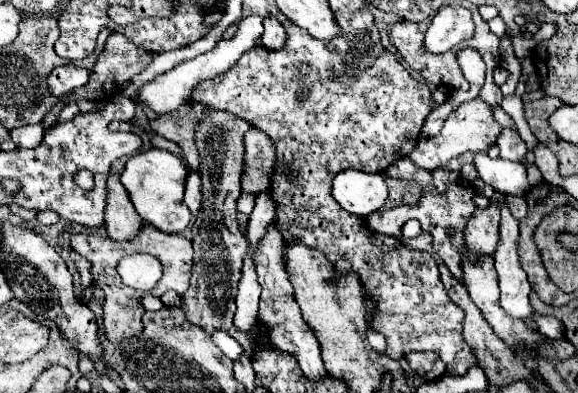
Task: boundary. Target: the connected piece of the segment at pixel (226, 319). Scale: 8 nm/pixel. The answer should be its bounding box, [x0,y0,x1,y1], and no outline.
[181,107,253,355]

